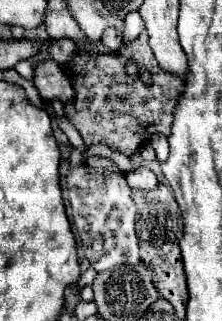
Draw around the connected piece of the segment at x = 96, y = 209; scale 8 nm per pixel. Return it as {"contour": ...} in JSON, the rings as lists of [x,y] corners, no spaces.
{"contour":[[[85,164],[73,166],[67,174],[67,196],[85,256],[97,272],[111,270],[117,264],[137,264],[141,260],[135,232],[137,208],[131,200],[131,188],[123,174],[93,172]]]}

